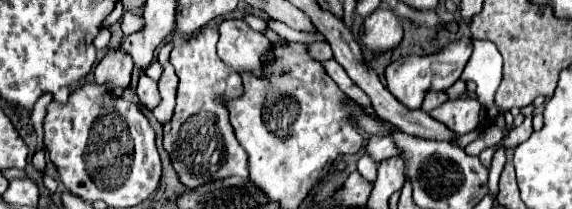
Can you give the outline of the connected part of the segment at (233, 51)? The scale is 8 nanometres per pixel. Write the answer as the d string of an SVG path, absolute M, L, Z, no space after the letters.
M226 19L220 25L218 57L236 73L264 77L264 67L276 63L272 43L264 33L248 27L242 19Z

